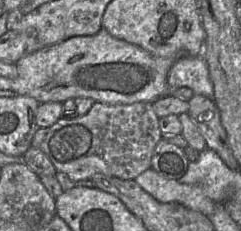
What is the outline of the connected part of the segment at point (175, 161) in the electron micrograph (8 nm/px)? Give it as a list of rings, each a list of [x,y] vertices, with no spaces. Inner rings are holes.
[[[160,140],[155,146],[151,168],[161,176],[171,179],[180,179],[187,171],[189,161],[184,150],[179,146]]]

